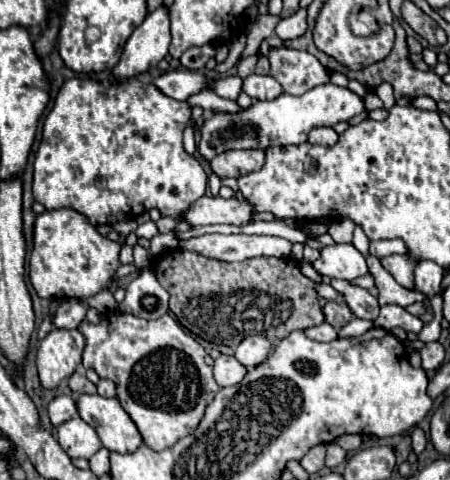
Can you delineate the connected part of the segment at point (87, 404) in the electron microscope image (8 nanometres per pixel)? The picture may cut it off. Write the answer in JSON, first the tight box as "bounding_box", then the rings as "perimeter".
{"bounding_box":[75,394,143,452],"perimeter":[[[75,394],[79,416],[95,428],[103,446],[111,452],[131,452],[143,444],[137,426],[129,414],[119,406],[117,398],[103,398],[99,394]]]}

